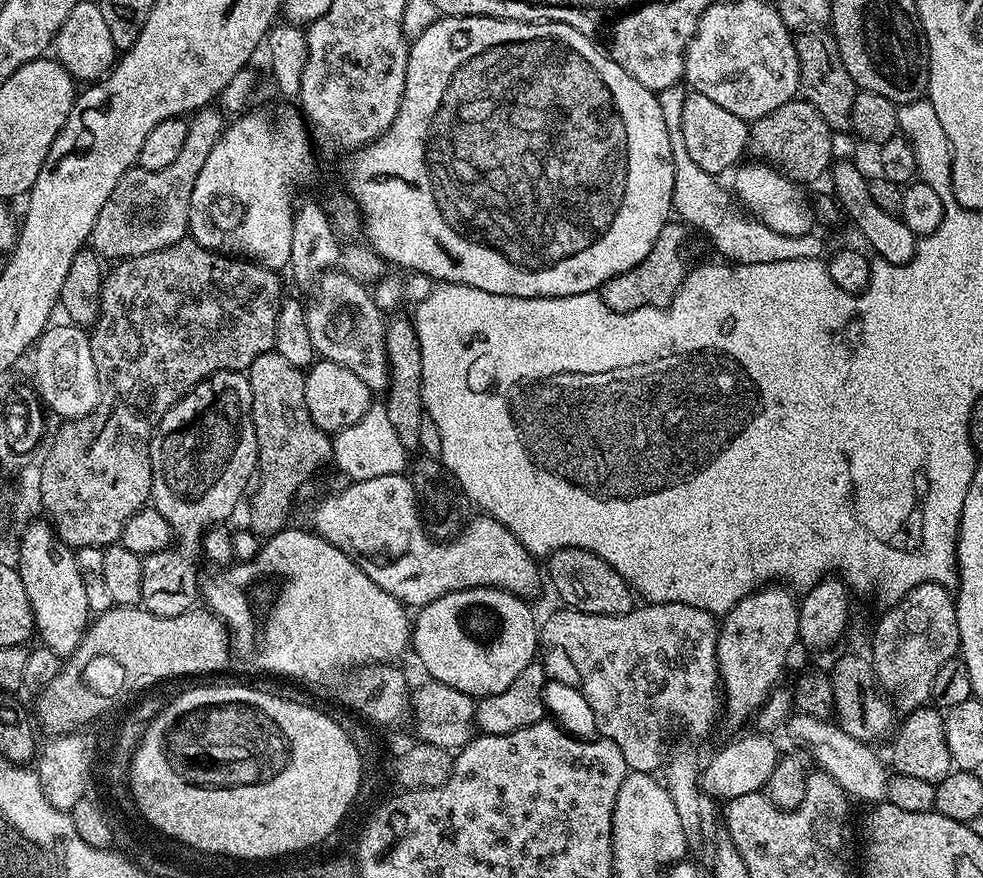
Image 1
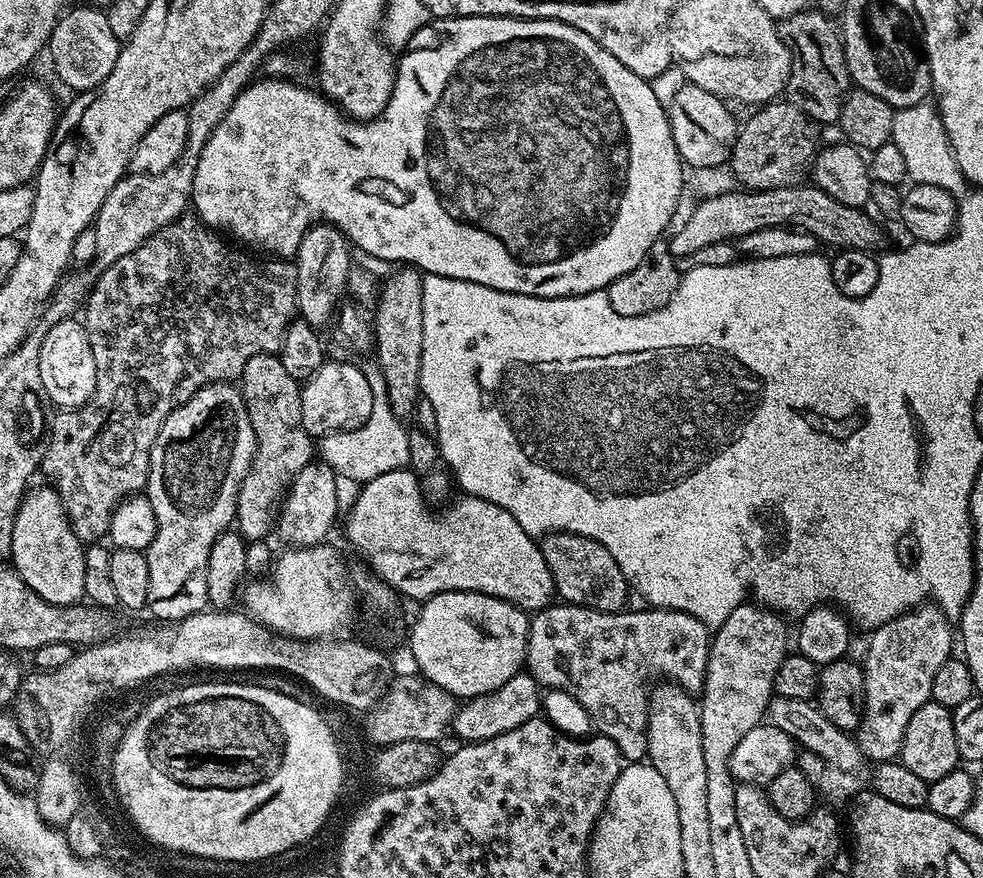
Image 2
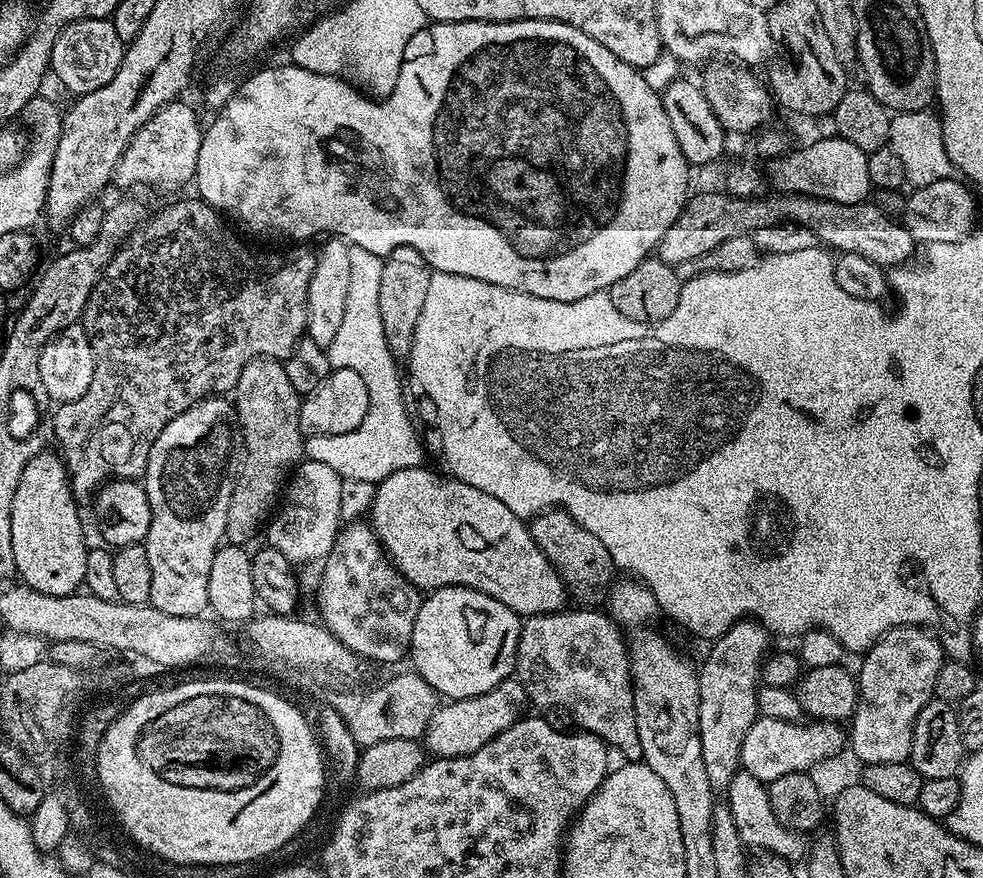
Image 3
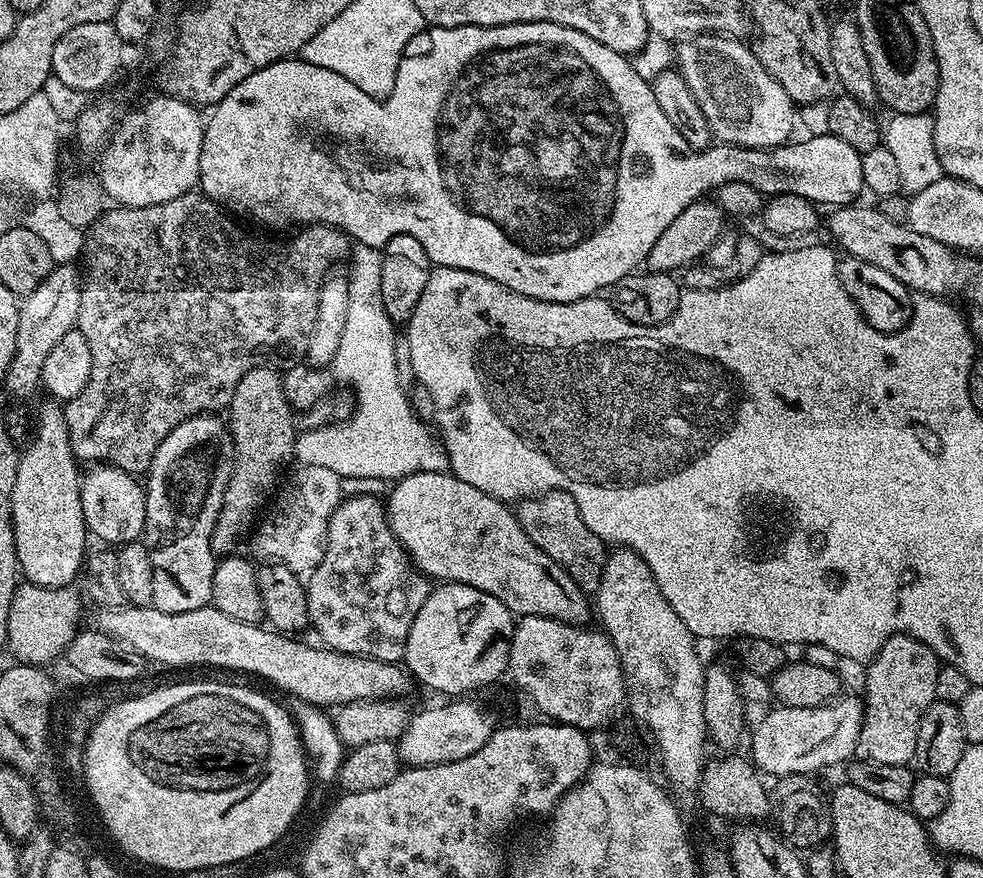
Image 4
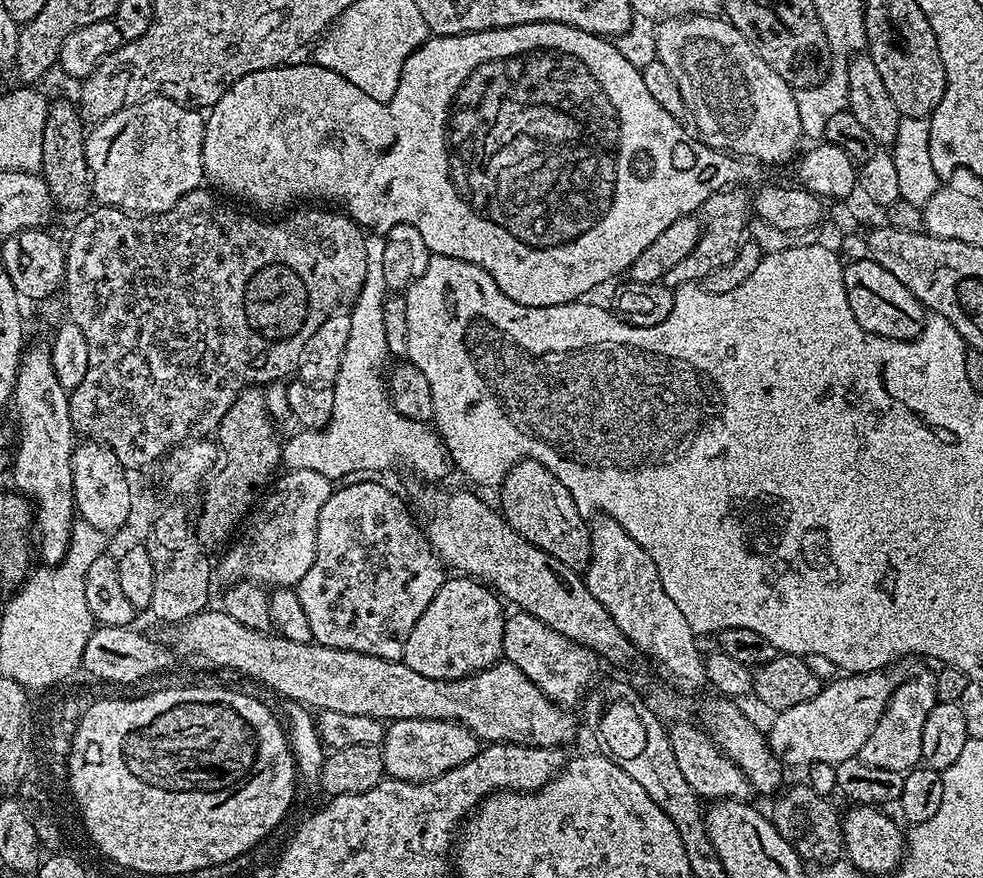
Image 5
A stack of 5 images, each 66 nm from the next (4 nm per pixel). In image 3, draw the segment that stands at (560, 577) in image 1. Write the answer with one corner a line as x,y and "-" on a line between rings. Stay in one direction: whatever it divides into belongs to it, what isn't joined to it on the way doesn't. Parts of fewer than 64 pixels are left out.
554,508
531,517
530,531
542,554
546,554
554,570
558,570
563,578
569,597
575,603
576,600
580,603
577,605
600,606
607,601
614,583
612,575
617,575
618,569
610,550
606,550
606,546
602,546
602,542
598,542
598,538
594,538
586,526
578,526
578,522
563,508

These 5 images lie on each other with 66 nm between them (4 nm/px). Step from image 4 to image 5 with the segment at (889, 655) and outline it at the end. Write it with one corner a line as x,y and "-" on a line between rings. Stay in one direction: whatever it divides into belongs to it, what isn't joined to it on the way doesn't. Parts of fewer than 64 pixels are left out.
930,671
920,672
916,680
908,680
905,684
897,683
892,689
892,697
886,710
878,718
878,726
870,730
870,738
866,738
866,746
862,746
859,757
870,766
882,766
886,770
911,772
921,763
922,725
926,723
926,714
937,703
936,677

